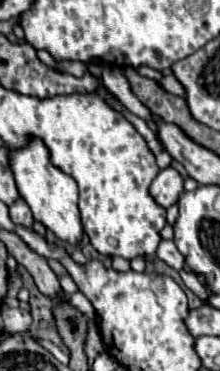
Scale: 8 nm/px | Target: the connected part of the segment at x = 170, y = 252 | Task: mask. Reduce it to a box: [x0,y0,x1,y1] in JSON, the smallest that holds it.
[157,241,183,271]

